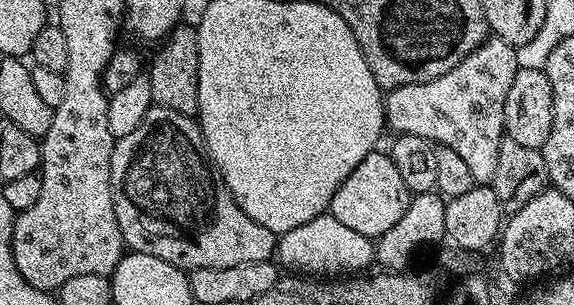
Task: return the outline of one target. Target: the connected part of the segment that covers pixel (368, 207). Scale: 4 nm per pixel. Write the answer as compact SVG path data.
M376 151L365 155L365 159L353 167L349 179L337 187L337 195L333 195L329 213L337 223L345 223L349 231L378 239L405 215L412 196L411 190L405 187L405 179L401 179L397 167L393 167L390 156L386 152Z

